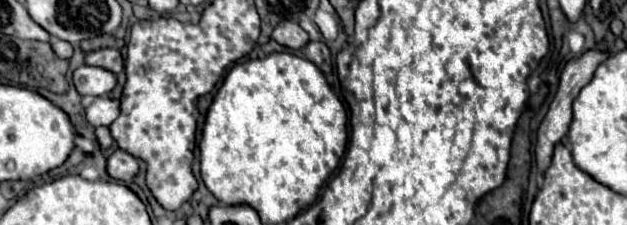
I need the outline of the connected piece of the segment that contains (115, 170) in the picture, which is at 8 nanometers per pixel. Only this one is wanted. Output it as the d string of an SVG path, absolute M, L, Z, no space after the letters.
M116 149L110 157L108 157L108 165L106 165L106 171L112 179L118 179L118 181L132 181L134 175L138 173L138 163L132 155Z

